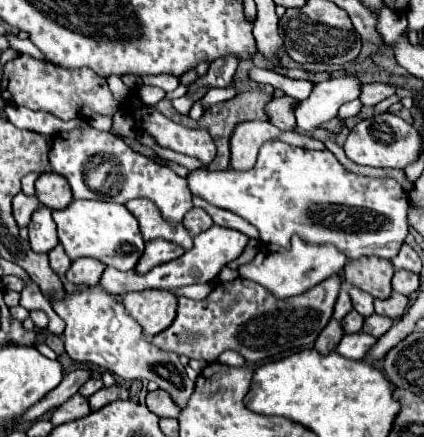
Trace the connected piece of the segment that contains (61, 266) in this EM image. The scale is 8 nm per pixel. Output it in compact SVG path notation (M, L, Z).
M56 245L50 253L48 253L48 257L50 257L50 267L52 267L52 271L56 271L58 275L64 275L68 269L70 269L70 257L64 253L64 247L62 245Z

